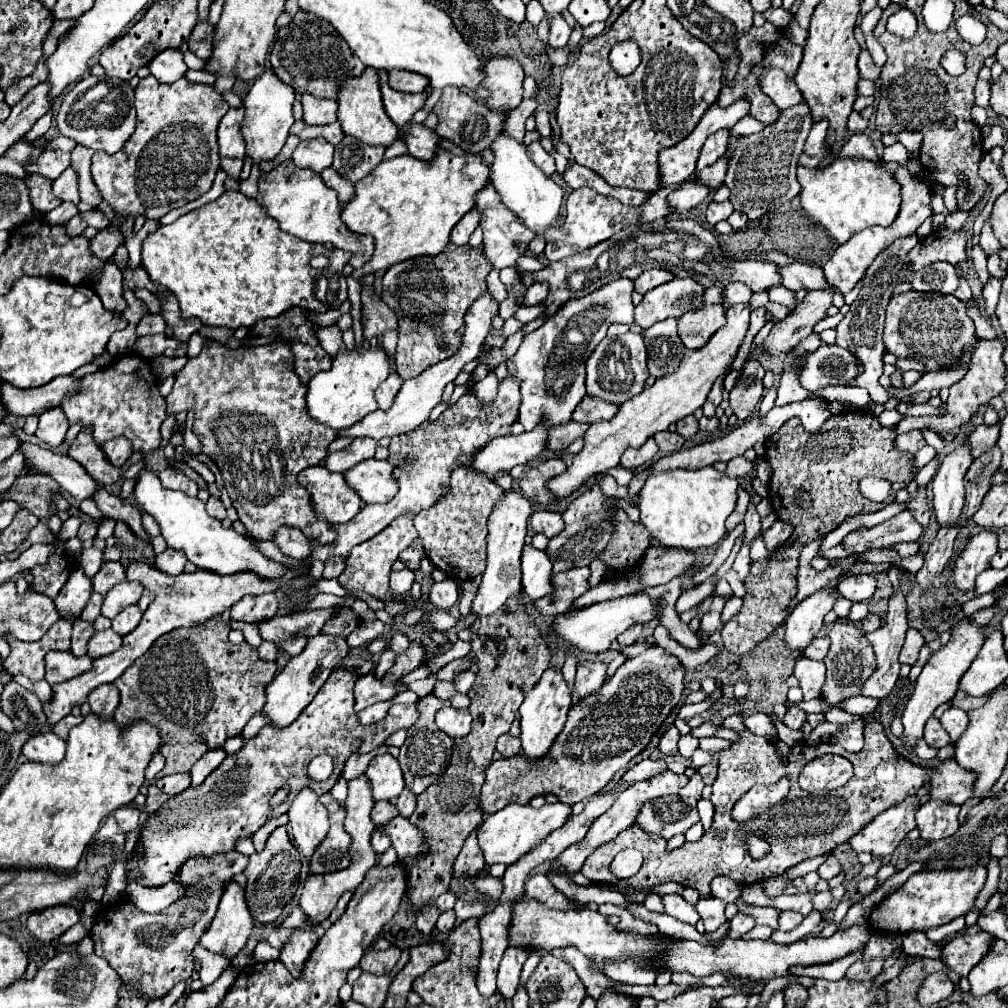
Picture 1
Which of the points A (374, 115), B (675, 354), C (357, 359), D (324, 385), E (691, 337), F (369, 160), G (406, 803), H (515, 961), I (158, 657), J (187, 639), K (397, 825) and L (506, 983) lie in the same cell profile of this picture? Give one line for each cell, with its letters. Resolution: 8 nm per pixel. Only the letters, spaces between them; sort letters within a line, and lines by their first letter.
A
B
C D
E
F
G
H L
I J
K

